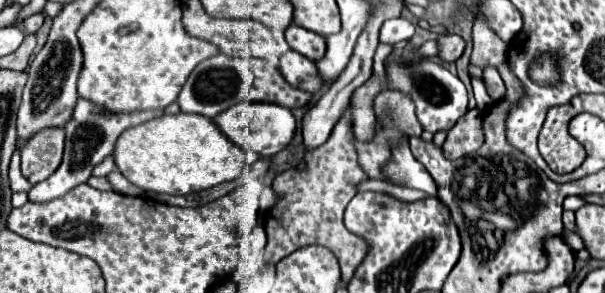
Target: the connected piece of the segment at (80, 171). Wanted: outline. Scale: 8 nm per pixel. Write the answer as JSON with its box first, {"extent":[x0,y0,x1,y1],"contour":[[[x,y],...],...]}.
{"extent":[28,98,164,200],"contour":[[[78,98],[74,112],[72,112],[72,118],[64,126],[64,130],[66,130],[64,160],[62,160],[60,168],[50,178],[36,184],[28,192],[28,198],[30,200],[52,200],[52,198],[64,196],[70,188],[84,184],[92,174],[92,168],[96,164],[100,164],[106,156],[112,154],[114,144],[124,130],[128,130],[130,126],[136,126],[136,124],[142,124],[146,120],[158,118],[162,114],[164,114],[164,110],[138,110],[138,112],[128,112],[128,114],[116,114],[116,112],[104,110],[102,106],[94,106],[94,102],[90,102],[86,98]]]}

